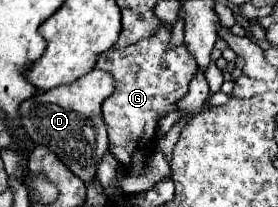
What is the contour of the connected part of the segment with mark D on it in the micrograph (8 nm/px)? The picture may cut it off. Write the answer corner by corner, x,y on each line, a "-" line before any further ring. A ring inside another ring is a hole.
94,68
78,82
56,86
54,90
34,94
20,106
22,124
34,144
48,146
78,178
84,182
94,180
96,168
108,150
108,134
102,120
102,102
114,92
114,78

